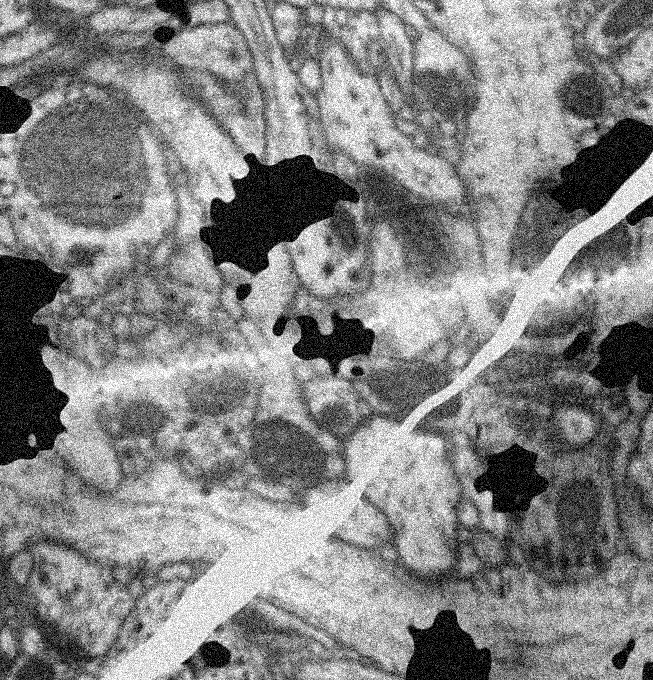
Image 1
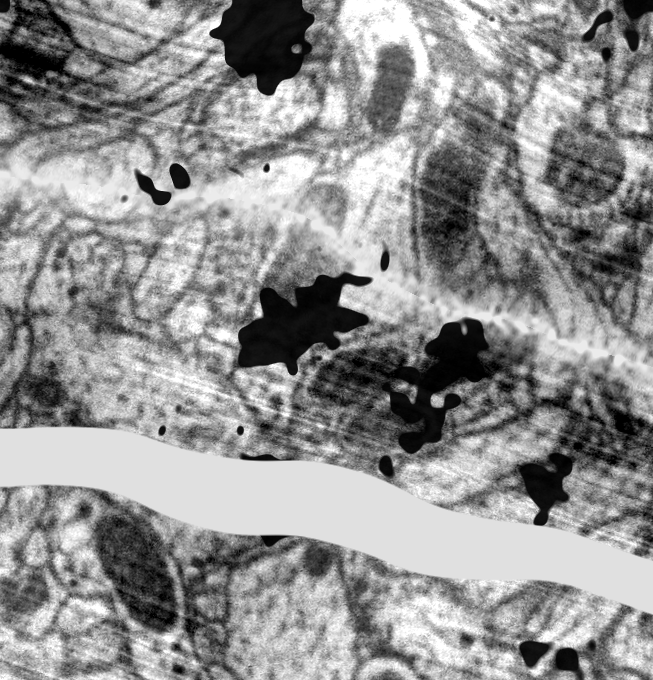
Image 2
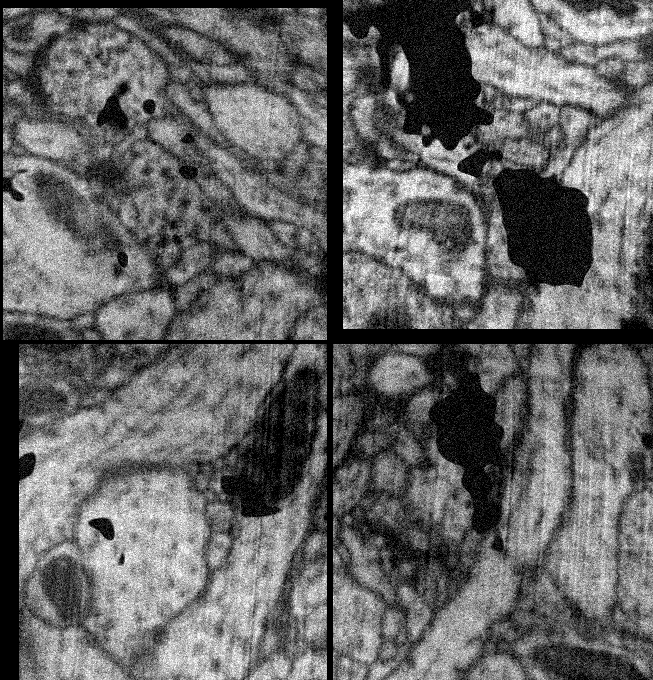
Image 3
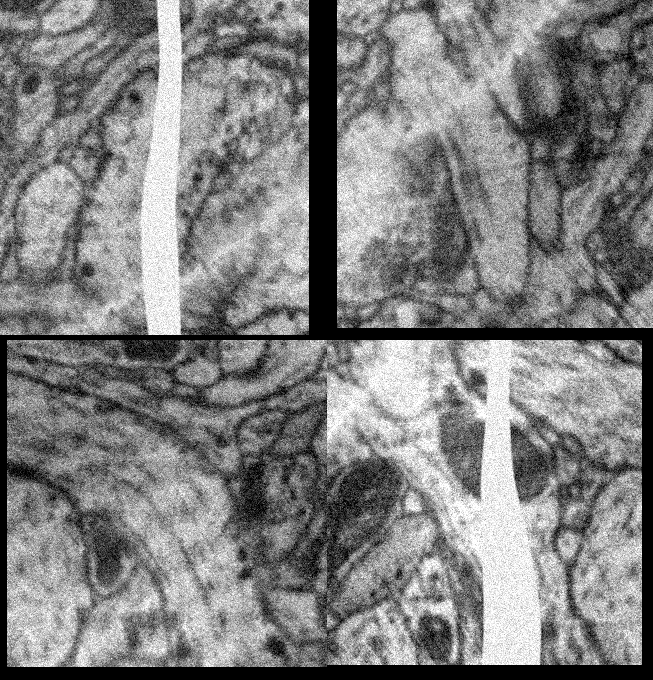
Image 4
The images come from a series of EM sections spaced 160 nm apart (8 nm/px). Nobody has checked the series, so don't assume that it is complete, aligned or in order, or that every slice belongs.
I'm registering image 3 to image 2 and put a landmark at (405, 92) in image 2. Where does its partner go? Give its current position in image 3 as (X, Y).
(610, 439)

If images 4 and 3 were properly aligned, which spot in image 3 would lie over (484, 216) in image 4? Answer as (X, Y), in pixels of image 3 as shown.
(598, 598)

